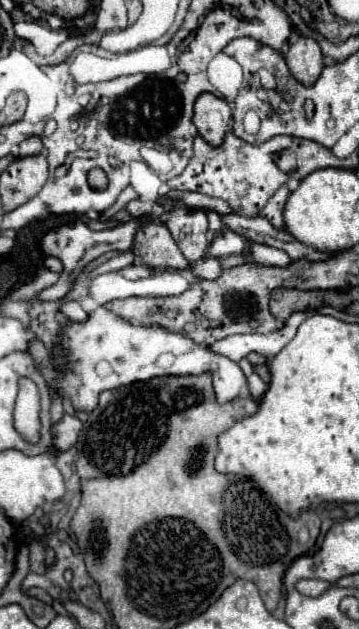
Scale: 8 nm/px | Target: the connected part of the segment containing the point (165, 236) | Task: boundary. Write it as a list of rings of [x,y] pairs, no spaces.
[[[147,223],[139,229],[133,245],[133,253],[151,269],[185,269],[189,261],[175,245],[169,229],[163,223]]]

